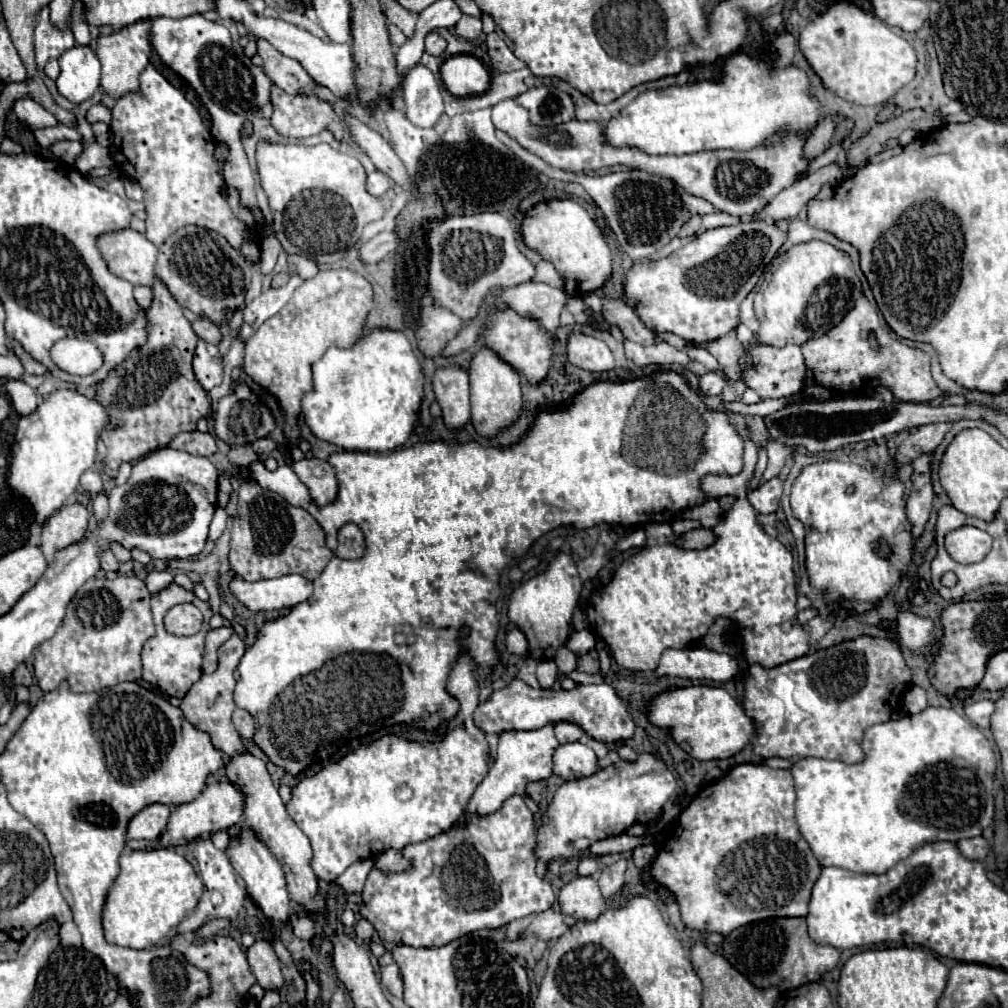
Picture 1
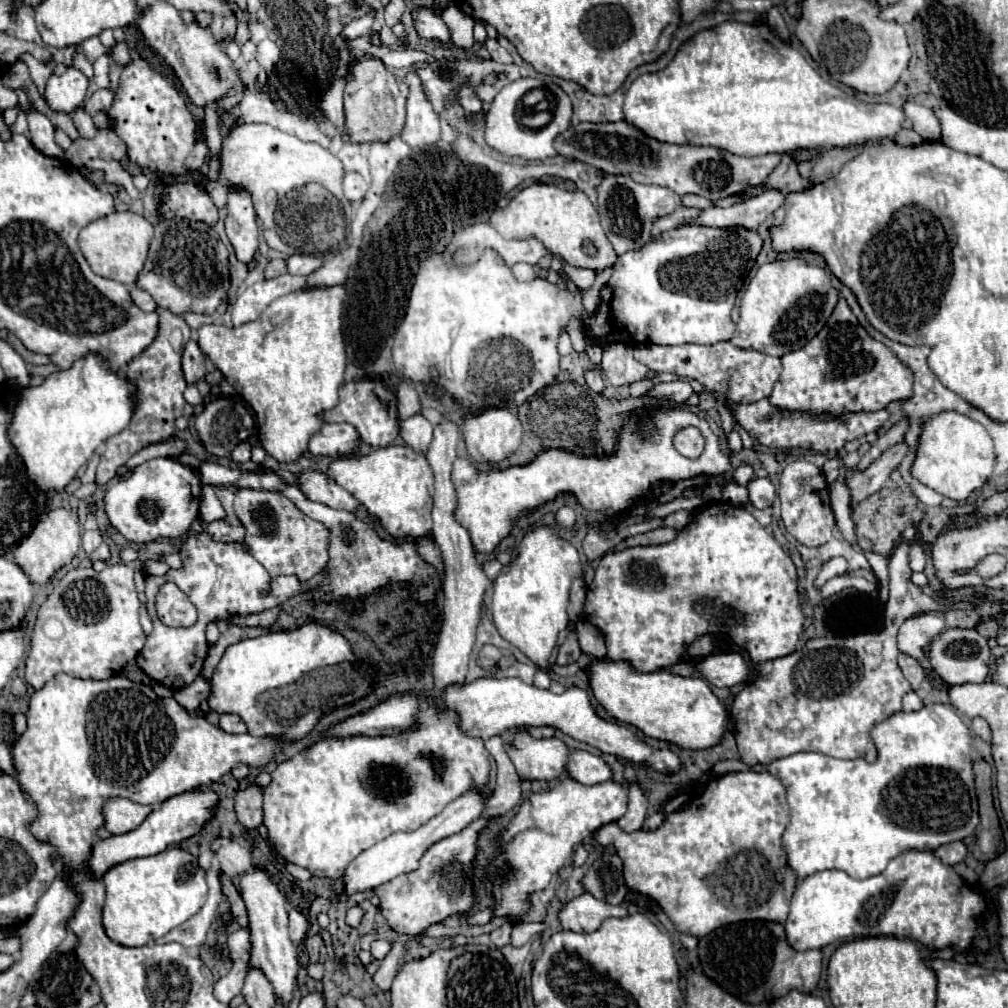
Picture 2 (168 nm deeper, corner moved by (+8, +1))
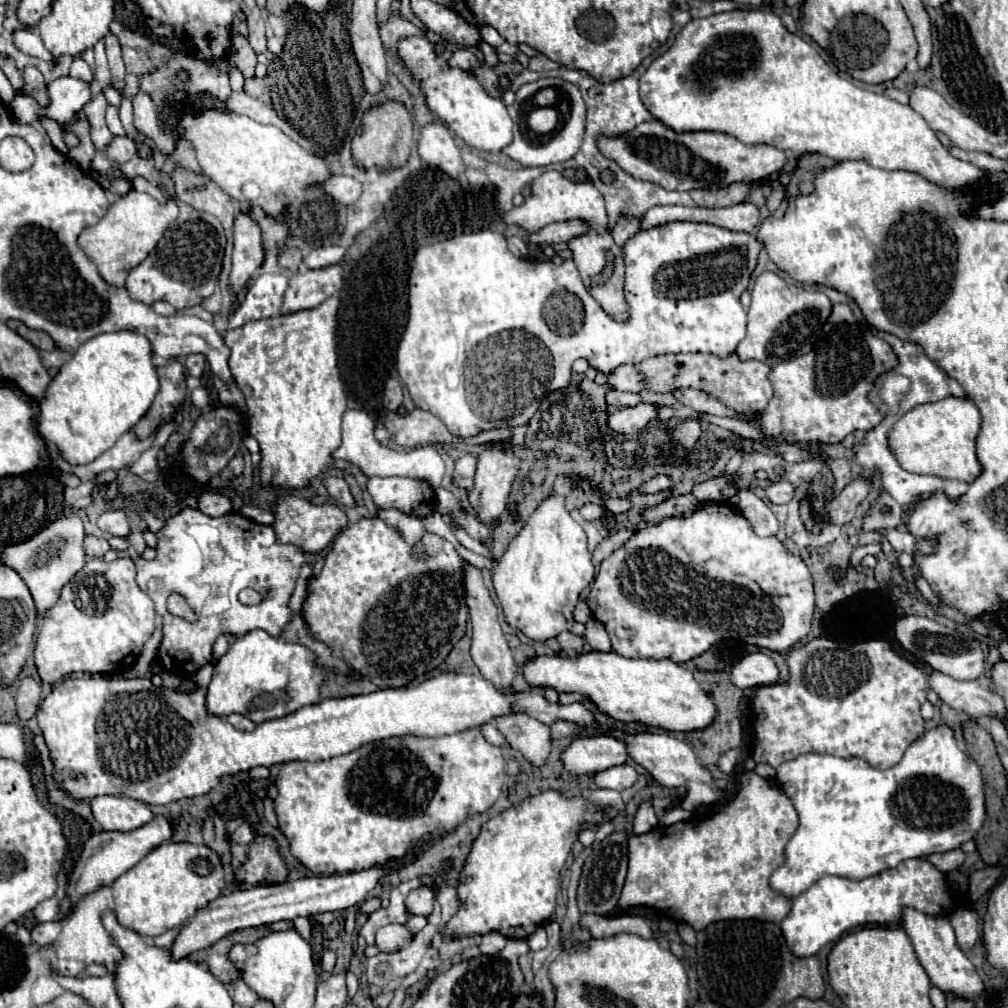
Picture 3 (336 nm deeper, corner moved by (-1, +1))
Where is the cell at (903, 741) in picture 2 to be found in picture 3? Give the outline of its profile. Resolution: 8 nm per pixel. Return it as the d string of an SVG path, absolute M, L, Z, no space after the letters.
M938 726L922 734L910 744L904 758L888 770L876 770L862 758L846 760L830 754L802 754L778 766L776 784L792 800L800 816L800 826L786 848L786 860L770 876L770 888L788 900L800 896L822 876L862 880L896 868L908 858L960 848L978 834L986 818L980 768L956 746L954 732L948 726Z

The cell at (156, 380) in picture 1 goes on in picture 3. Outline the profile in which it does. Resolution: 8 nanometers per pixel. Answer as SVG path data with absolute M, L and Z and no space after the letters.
M174 360L168 366L158 368L160 376L160 392L156 394L156 400L152 402L148 414L134 426L134 432L138 438L150 436L160 422L164 422L178 404L182 404L186 394L186 376L182 362Z

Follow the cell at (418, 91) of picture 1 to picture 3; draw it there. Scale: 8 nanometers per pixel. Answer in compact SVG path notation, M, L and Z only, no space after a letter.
M432 122L420 130L418 154L426 164L440 168L452 180L460 180L464 174L466 166L462 162L460 150L448 128L440 122Z

